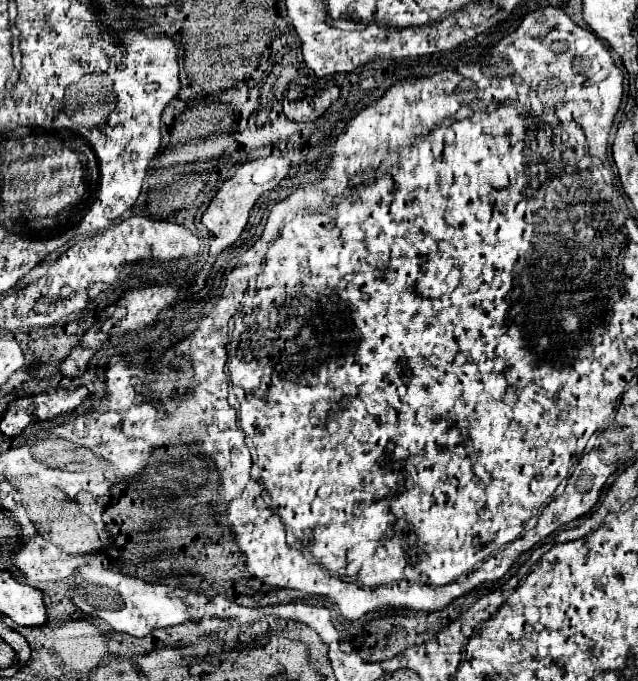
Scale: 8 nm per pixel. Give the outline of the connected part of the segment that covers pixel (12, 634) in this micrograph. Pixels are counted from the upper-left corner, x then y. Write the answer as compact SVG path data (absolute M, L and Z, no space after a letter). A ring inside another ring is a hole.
M6 627L2 637L6 637L6 641L8 641L8 643L12 645L12 649L18 653L18 663L20 663L20 665L24 665L24 663L30 661L30 653L32 653L32 649L30 649L30 645L28 645L28 641L26 641L24 635L20 635L18 631Z

